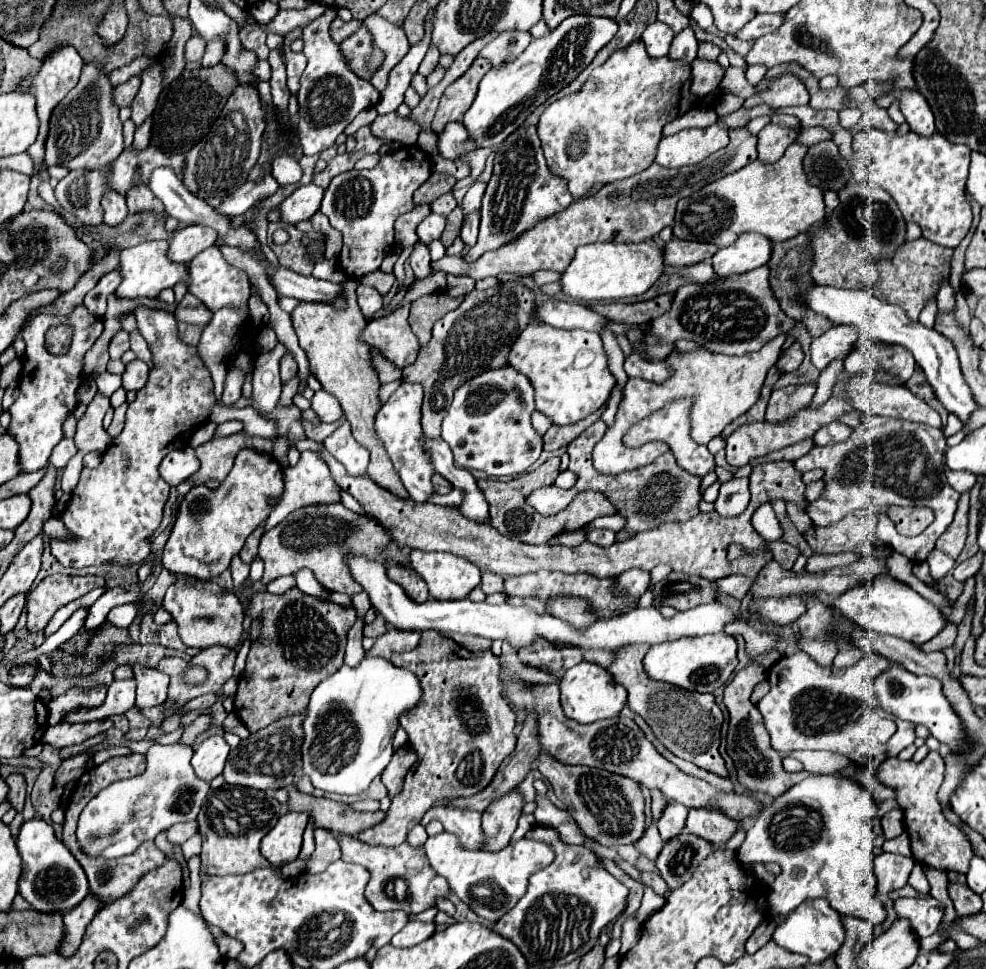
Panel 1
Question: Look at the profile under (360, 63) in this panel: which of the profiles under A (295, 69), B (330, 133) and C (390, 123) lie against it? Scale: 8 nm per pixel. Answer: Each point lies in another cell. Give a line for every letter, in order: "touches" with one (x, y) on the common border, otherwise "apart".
A: apart
B: touches (349, 68)
C: apart

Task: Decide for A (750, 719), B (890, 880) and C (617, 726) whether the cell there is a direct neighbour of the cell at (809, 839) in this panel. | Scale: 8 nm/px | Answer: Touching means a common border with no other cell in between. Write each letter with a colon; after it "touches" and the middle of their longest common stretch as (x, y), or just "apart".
A: touches (791, 786)
B: touches (877, 885)
C: touches (759, 814)

